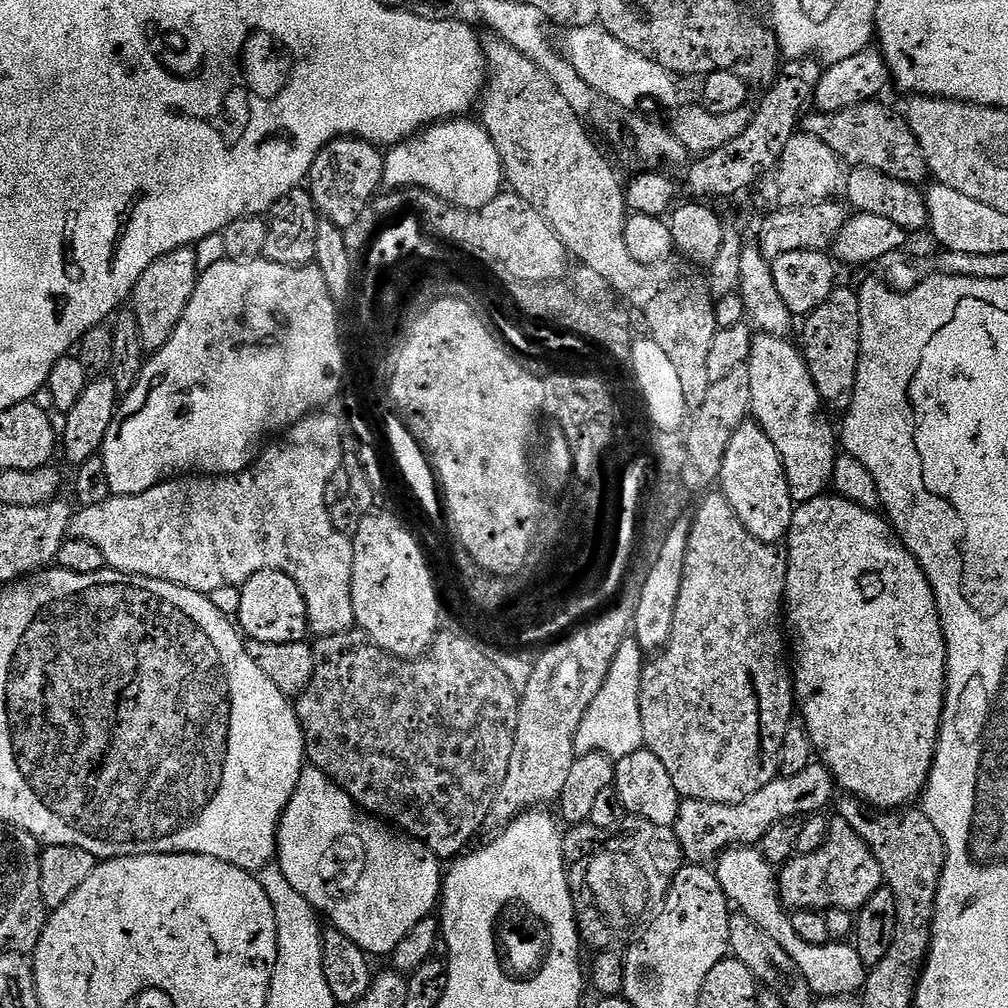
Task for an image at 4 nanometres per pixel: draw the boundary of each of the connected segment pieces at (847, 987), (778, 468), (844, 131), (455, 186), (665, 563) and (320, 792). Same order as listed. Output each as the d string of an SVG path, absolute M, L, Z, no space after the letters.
M759 847L729 848L715 861L714 871L716 881L722 886L729 905L735 906L740 914L750 918L754 926L758 926L758 930L766 930L766 934L770 934L770 938L774 938L774 942L778 942L778 946L786 950L786 954L794 962L794 966L798 966L802 978L806 978L817 997L851 997L863 989L866 969L851 943L811 945L798 936L789 909L784 907L780 898L777 869L763 856Z
M755 419L745 420L738 430L734 430L734 438L730 438L726 446L718 488L751 536L764 544L775 545L787 537L792 525L794 501L778 450Z
M868 101L833 114L811 112L801 119L800 128L805 135L818 137L838 153L845 165L876 169L887 176L919 185L929 175L920 143L909 130L907 121L892 114L879 101Z
M453 118L425 127L402 143L391 145L384 156L385 189L415 188L422 192L433 192L439 200L445 200L453 208L475 210L486 206L486 202L500 195L504 183L504 166L500 163L494 142L488 137L488 131L479 123L471 124L468 118Z
M681 518L672 523L665 532L664 545L653 561L648 571L640 600L636 606L636 616L632 623L632 630L640 644L640 648L650 656L663 651L668 644L669 636L673 630L674 612L677 610L678 595L681 589L682 570L685 569L685 554L689 548L689 532L692 521Z
M305 766L300 772L298 784L294 786L294 794L290 798L286 810L280 816L280 825L276 830L275 859L278 861L278 867L282 870L282 874L286 874L286 882L290 882L290 886L294 886L294 890L298 890L298 894L302 894L302 898L306 898L306 902L311 904L317 913L323 914L326 920L326 915L328 915L329 922L327 920L327 923L333 929L340 931L372 958L374 956L391 957L398 944L410 934L410 930L413 930L414 926L422 922L423 919L431 917L437 911L442 899L441 857L435 856L421 840L415 840L413 836L389 826L383 819L361 810L335 782L328 779L322 769L315 766Z

